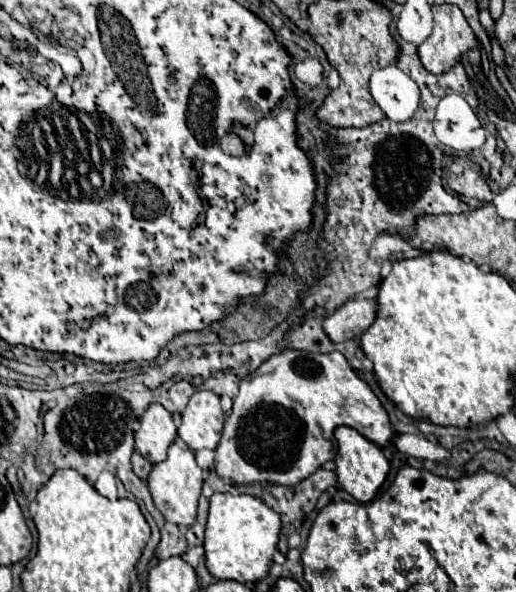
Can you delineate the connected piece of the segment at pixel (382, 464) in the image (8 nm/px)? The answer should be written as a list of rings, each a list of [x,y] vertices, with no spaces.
[[[341,425],[341,427],[335,429],[333,435],[335,435],[335,441],[337,441],[337,455],[335,455],[333,461],[337,465],[335,473],[337,473],[337,479],[339,479],[341,487],[349,495],[353,495],[357,501],[369,503],[375,497],[375,493],[379,491],[379,487],[385,481],[385,477],[387,477],[387,471],[389,471],[387,457],[383,455],[379,445],[371,443],[369,439],[365,439],[359,431],[355,431],[351,427]]]

